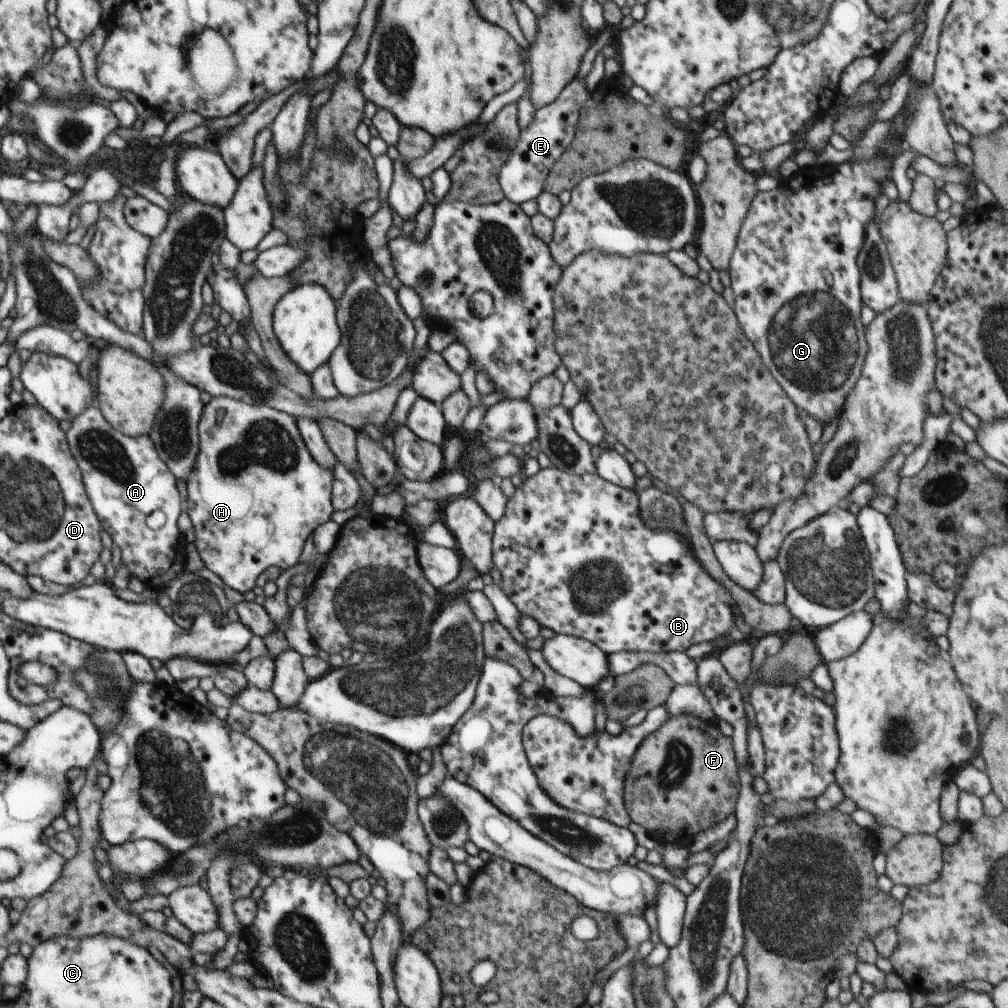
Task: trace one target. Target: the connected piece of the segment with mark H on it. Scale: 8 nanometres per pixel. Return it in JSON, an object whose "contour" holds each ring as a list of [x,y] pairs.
{"contour":[[[212,397],[210,402],[208,402],[205,407],[203,420],[200,423],[200,444],[200,454],[196,457],[196,462],[186,481],[188,495],[187,513],[192,520],[196,532],[194,544],[197,546],[202,560],[205,562],[205,567],[214,572],[214,574],[217,574],[227,587],[244,594],[244,592],[254,588],[258,576],[269,566],[278,566],[283,572],[288,568],[292,568],[292,566],[296,566],[299,563],[298,560],[300,560],[300,554],[304,550],[304,542],[306,542],[308,536],[313,534],[315,528],[332,520],[331,516],[334,512],[331,501],[334,480],[333,472],[322,468],[314,460],[297,427],[297,420],[293,416],[264,404],[247,403],[232,397]]]}

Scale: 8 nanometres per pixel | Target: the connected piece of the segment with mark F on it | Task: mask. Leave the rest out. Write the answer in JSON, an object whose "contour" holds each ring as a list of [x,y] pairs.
{"contour":[[[692,715],[668,718],[656,732],[640,743],[633,756],[623,792],[632,822],[645,828],[653,838],[664,844],[689,845],[698,832],[704,832],[730,814],[735,814],[740,788],[735,756],[733,740],[723,736],[712,721]]]}

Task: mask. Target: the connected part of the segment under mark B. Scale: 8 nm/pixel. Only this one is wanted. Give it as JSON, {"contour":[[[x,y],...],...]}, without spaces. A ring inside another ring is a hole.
{"contour":[[[554,466],[541,468],[540,471],[532,477],[528,477],[523,483],[522,486],[516,488],[516,492],[514,492],[514,496],[507,500],[507,507],[504,513],[504,516],[498,521],[495,522],[495,529],[493,532],[493,566],[500,571],[502,582],[503,582],[503,591],[506,593],[506,596],[510,598],[512,604],[518,608],[522,615],[528,615],[532,618],[535,618],[540,626],[546,626],[546,628],[550,628],[556,634],[561,635],[572,635],[581,639],[589,640],[592,644],[595,644],[600,650],[603,650],[607,655],[610,653],[617,652],[674,652],[674,651],[682,651],[686,652],[693,645],[697,645],[705,642],[713,642],[716,641],[719,637],[724,637],[727,633],[729,634],[732,628],[734,628],[734,612],[731,612],[731,609],[734,608],[735,598],[732,596],[731,591],[727,589],[721,582],[714,580],[712,576],[706,572],[706,569],[703,567],[703,564],[697,559],[697,556],[693,552],[693,548],[691,547],[690,540],[687,541],[687,538],[678,531],[674,529],[661,529],[657,528],[656,530],[652,530],[641,517],[640,514],[640,505],[639,505],[639,496],[634,489],[627,489],[617,484],[612,484],[607,480],[604,480],[598,473],[592,474],[583,474],[583,475],[575,475],[568,474],[567,472],[562,472],[559,468]]]}

